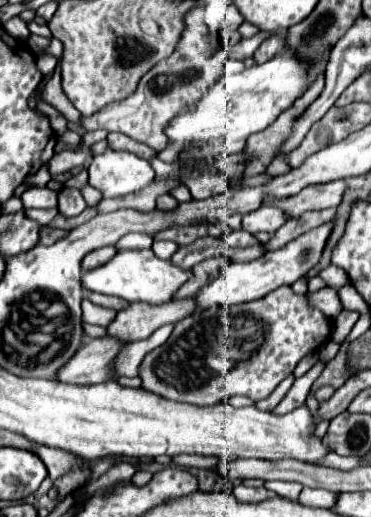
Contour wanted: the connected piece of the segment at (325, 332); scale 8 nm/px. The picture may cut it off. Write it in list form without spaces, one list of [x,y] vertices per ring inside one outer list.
[[[280,287],[258,301],[214,307],[178,321],[168,341],[148,353],[148,357],[144,357],[140,363],[142,387],[164,399],[192,405],[216,405],[232,395],[244,395],[252,401],[266,399],[276,389],[276,385],[294,371],[302,357],[314,353],[314,343],[316,349],[322,349],[330,335],[332,321],[320,313],[320,309],[312,309],[306,295],[296,295],[290,287]]]

